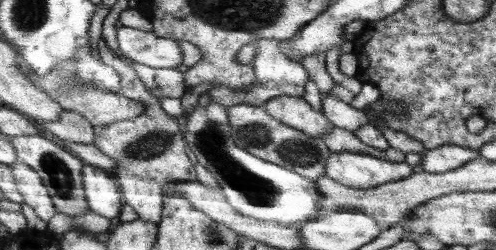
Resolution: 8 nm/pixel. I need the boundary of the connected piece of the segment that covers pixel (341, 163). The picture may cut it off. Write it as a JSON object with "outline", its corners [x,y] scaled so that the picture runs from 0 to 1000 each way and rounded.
{"outline":[[[696,604],[669,608],[655,700],[702,748],[738,756],[794,732],[829,696],[831,664],[821,644],[768,640],[740,612]]]}

